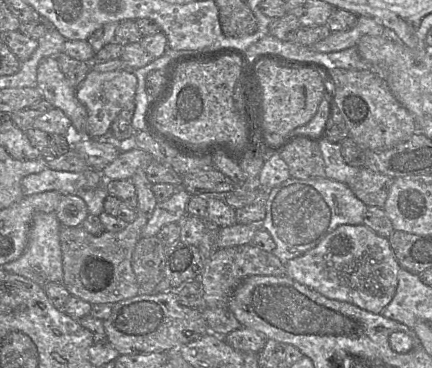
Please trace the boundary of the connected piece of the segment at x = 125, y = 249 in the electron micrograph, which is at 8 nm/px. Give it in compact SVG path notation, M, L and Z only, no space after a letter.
M137 213L137 217L120 232L104 231L99 236L88 233L82 226L61 226L59 232L63 285L70 295L95 304L114 304L139 294L136 275L132 268L132 254L141 238L149 217Z

